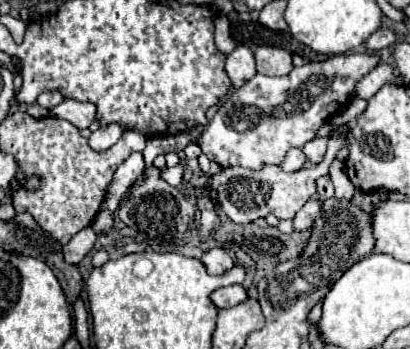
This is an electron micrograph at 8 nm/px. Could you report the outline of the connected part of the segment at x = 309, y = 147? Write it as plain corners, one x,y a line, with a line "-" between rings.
313,138
303,146
303,152
307,156
307,160
315,166
319,162
323,162
325,158
325,150
327,150
327,138

